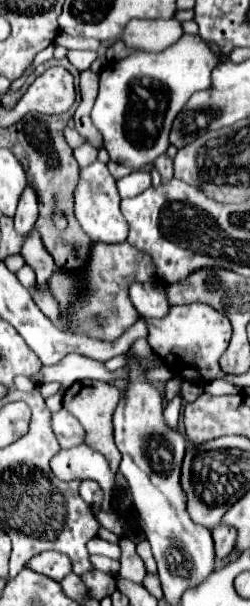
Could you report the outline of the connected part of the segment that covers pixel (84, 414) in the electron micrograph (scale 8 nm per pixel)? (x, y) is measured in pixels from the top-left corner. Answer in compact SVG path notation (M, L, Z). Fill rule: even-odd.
M83 379L83 381L77 381L73 383L65 395L63 395L63 407L81 421L81 425L85 427L85 445L89 445L91 449L97 449L107 461L109 461L109 467L111 471L115 473L117 467L119 467L119 461L121 461L121 453L119 449L115 447L115 441L113 441L113 411L119 403L119 399L123 397L121 395L123 389L117 389L115 385L109 385L109 383L103 383L103 381L93 381L93 379Z

